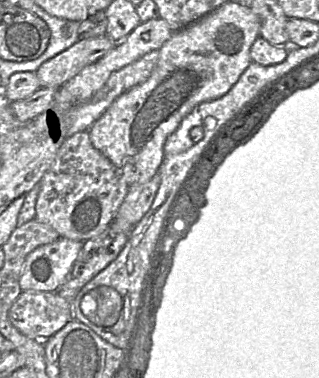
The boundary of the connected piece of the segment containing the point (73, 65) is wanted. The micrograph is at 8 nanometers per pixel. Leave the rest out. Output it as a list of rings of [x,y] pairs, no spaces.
[[[107,35],[78,40],[38,68],[36,74],[40,80],[40,87],[61,87],[84,67],[106,55],[114,45],[115,42]]]

